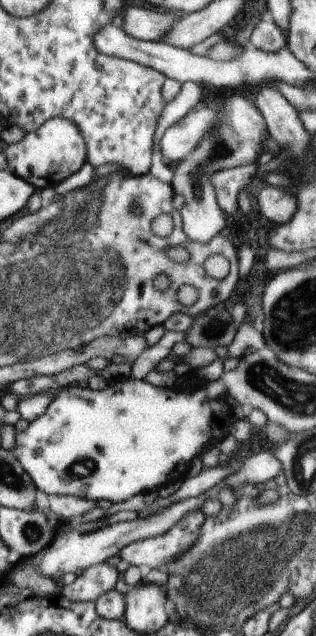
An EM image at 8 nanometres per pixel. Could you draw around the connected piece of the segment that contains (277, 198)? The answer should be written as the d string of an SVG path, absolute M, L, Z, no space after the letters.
M268 185L258 194L258 206L266 218L281 225L296 214L296 196L288 190Z

